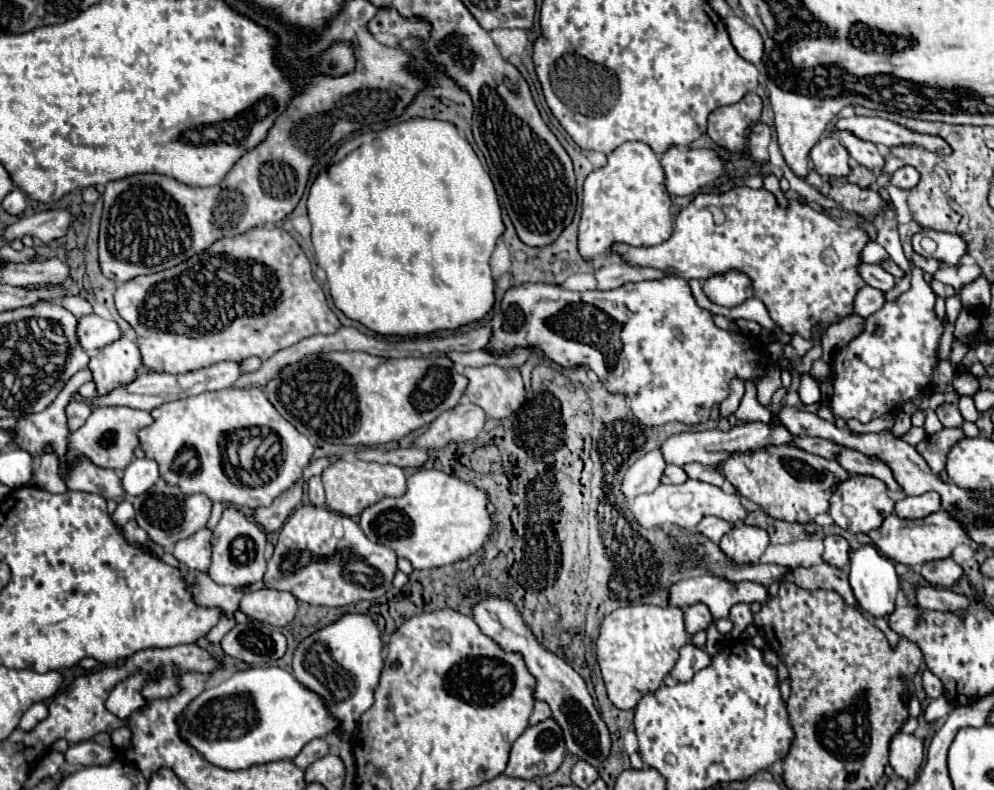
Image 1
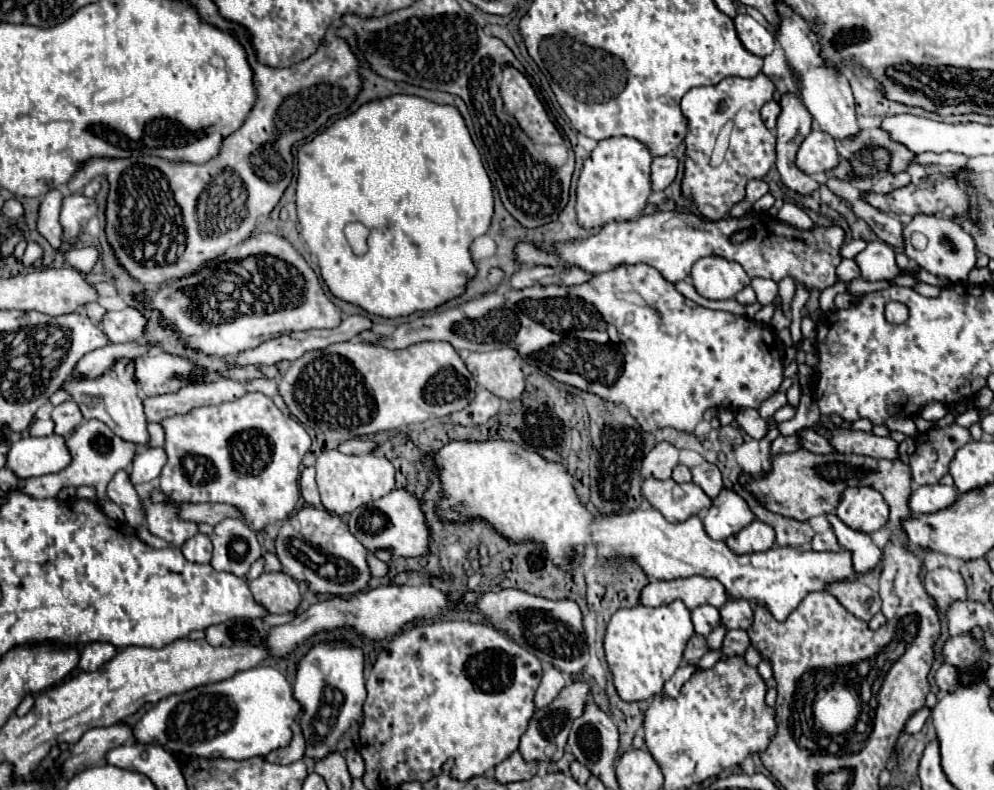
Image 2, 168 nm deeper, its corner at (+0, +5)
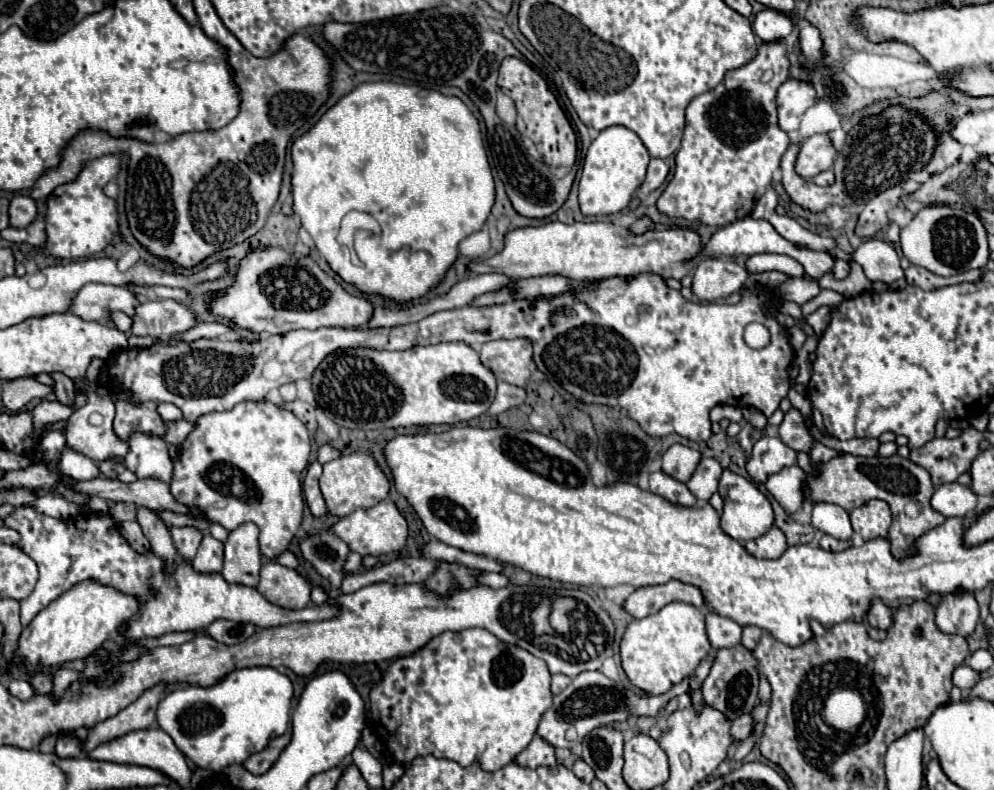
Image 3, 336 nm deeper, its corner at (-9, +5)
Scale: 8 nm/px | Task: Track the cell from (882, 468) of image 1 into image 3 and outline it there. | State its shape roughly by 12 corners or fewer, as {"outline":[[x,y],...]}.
{"outline":[[796,407],[784,415],[780,439],[794,451],[810,453],[816,443]]}

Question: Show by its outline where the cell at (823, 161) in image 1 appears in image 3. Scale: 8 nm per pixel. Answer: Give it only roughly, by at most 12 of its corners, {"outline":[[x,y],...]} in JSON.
{"outline":[[828,135],[810,137],[798,153],[796,173],[812,179],[832,169],[836,149]]}

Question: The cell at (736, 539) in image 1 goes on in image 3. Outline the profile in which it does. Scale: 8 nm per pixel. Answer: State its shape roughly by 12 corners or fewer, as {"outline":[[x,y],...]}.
{"outline":[[776,525],[744,547],[758,559],[776,559],[786,551]]}

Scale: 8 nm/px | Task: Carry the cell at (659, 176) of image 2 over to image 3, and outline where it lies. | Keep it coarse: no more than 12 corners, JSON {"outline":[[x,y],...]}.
{"outline":[[652,159],[644,185],[636,195],[648,195],[666,181],[670,167]]}

